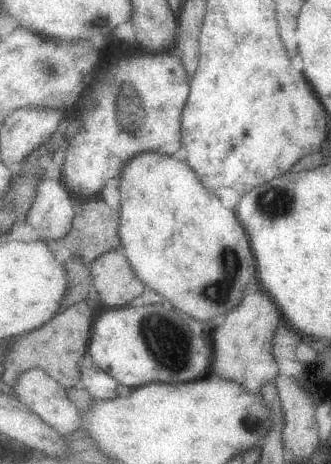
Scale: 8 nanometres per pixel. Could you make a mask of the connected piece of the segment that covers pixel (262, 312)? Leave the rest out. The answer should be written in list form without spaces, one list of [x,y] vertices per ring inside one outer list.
[[[254,284],[242,302],[238,310],[228,314],[224,320],[222,328],[216,328],[214,334],[214,366],[212,366],[212,376],[226,378],[226,380],[236,380],[244,386],[248,386],[254,394],[262,394],[262,386],[268,382],[274,382],[282,372],[280,372],[280,360],[274,354],[276,346],[276,332],[284,320],[280,316],[282,310],[278,308],[278,302],[272,300],[272,296],[264,290],[264,286]]]

